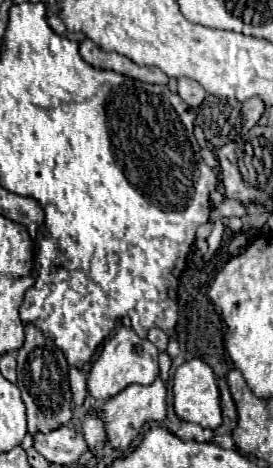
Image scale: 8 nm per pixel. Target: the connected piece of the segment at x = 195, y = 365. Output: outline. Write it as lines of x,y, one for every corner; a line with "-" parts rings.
194,358
184,362
172,380
172,392
174,392
174,410
178,414
180,420
184,422
192,422
192,424
200,424
202,428
218,428
222,422
222,414
220,414
220,392
216,386
216,378
212,368

